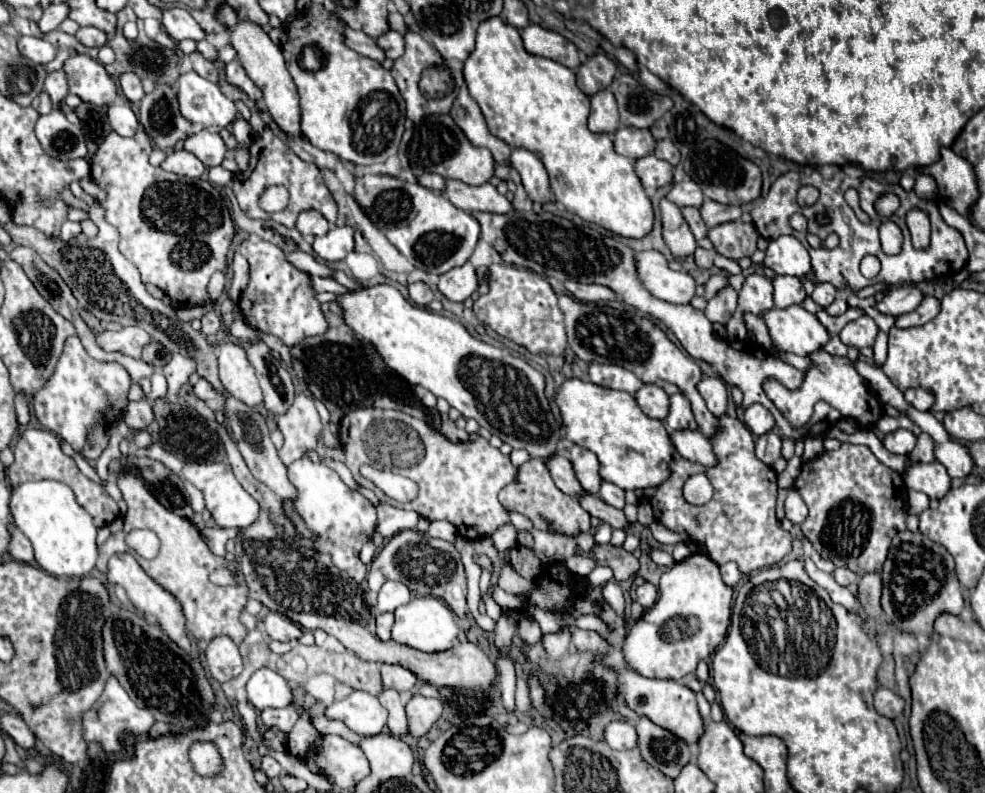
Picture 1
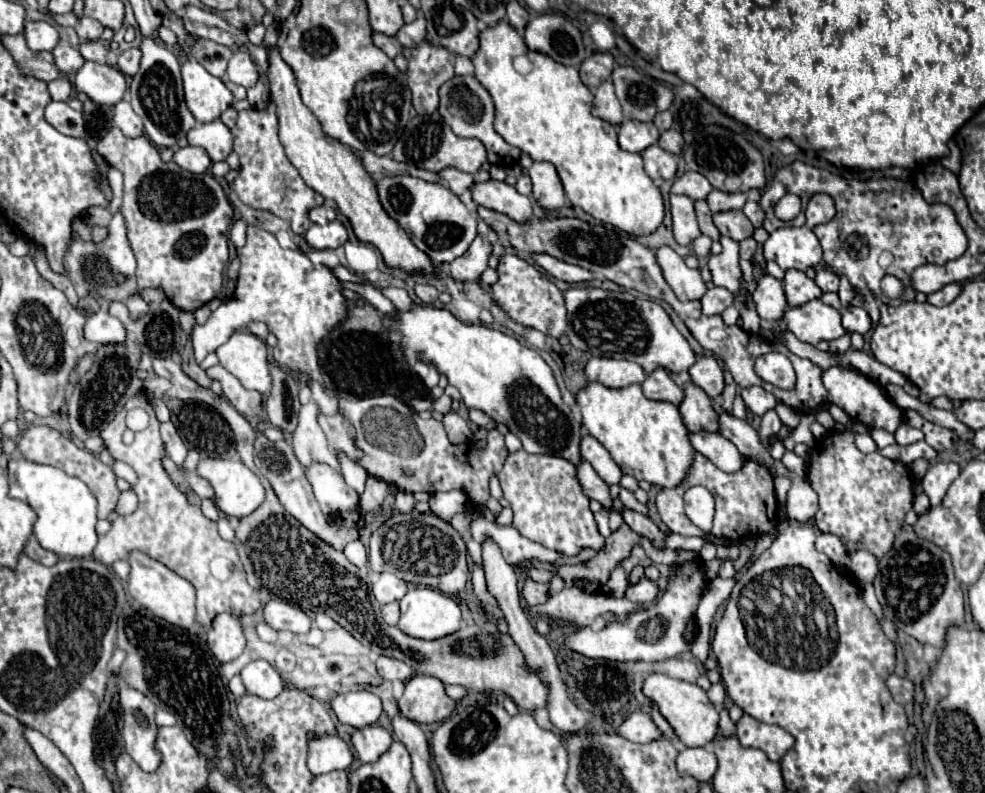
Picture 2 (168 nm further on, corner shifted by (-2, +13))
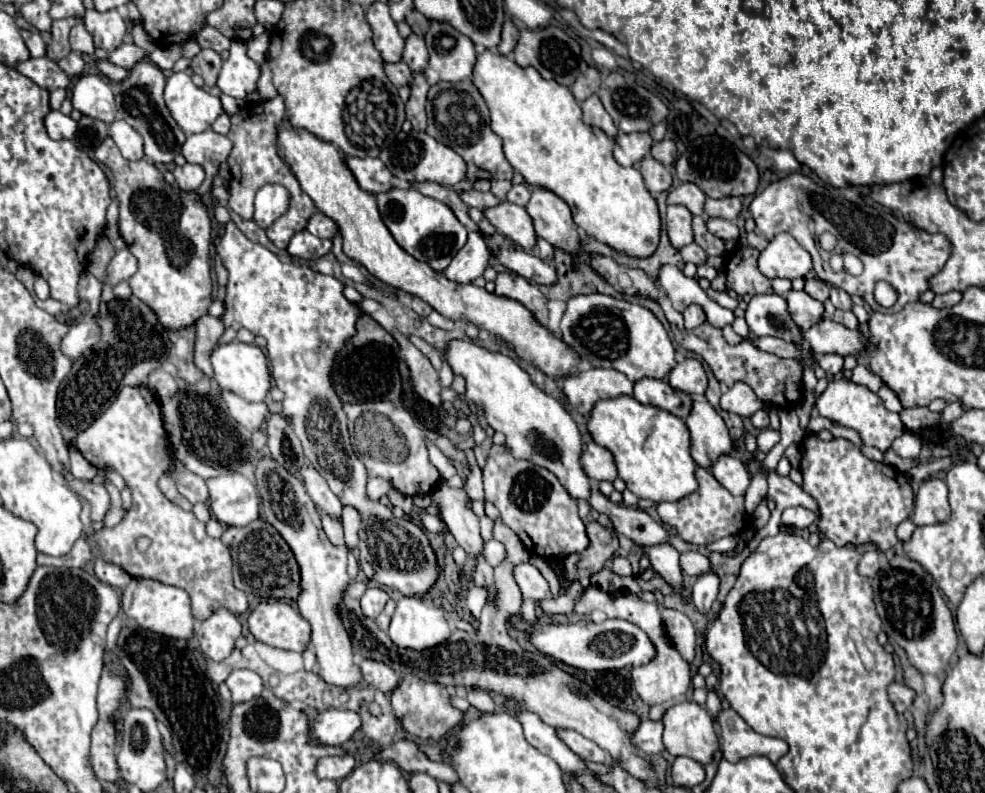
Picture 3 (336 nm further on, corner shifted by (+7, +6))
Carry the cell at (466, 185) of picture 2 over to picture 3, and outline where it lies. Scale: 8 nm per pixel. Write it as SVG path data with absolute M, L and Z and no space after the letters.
M465 190L465 192L459 192L461 200L467 204L467 206L473 206L473 208L489 208L491 204L499 204L499 198L495 198L491 192L479 192L479 190Z

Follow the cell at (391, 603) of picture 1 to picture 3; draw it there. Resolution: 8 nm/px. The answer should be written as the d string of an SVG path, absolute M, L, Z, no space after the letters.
M379 586L367 588L367 592L361 598L361 610L367 618L377 618L379 612L385 608L387 600L389 600L389 594L383 588Z

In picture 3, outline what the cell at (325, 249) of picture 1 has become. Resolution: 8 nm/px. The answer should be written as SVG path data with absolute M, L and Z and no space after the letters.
M303 230L303 232L297 232L291 238L291 242L287 246L287 252L295 258L305 258L305 260L321 258L327 252L331 252L331 240L321 240L321 238L313 236L311 232Z

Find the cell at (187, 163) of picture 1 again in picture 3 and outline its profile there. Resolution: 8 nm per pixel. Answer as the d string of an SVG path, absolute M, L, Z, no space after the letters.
M183 164L183 166L175 166L173 170L175 182L179 188L183 190L197 190L205 178L203 168L199 168L199 164Z

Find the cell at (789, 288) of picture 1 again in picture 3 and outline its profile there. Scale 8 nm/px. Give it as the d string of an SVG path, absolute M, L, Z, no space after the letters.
M789 290L785 300L789 304L789 314L793 322L799 328L809 328L815 320L823 316L823 304L811 298L805 290Z

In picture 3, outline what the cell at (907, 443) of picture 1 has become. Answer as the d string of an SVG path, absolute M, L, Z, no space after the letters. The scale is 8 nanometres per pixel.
M905 430L905 432L893 442L891 448L893 448L901 458L913 460L913 458L917 458L919 452L921 452L921 440L919 440L919 436L917 436L915 432Z

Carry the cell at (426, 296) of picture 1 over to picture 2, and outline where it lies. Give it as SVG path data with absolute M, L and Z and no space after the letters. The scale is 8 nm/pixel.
M416 285L414 287L414 291L416 291L416 295L418 295L418 299L422 301L422 303L434 303L436 299L438 299L438 291L436 291L436 287L432 287L432 285Z

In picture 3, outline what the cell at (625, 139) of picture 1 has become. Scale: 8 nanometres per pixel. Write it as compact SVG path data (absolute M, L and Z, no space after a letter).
M619 132L615 136L615 160L621 166L635 166L641 158L645 158L651 150L651 136L647 132L637 132L637 134L625 134Z

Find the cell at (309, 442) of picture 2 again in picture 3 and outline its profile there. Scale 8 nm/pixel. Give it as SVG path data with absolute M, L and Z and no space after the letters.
M309 464L301 466L301 478L305 482L305 488L307 488L307 494L311 496L311 500L327 514L333 514L333 516L341 516L341 500L331 492L327 480Z

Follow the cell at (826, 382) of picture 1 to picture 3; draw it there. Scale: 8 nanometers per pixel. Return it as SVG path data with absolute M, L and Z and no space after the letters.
M833 380L829 382L829 386L825 388L825 392L819 396L821 398L821 416L841 424L841 426L847 426L847 428L853 428L859 432L863 444L867 446L877 446L881 452L889 450L891 448L891 442L903 434L903 422L899 418L899 414L895 412L889 412L881 398L871 392L867 386L859 386L855 382L849 382L849 380Z

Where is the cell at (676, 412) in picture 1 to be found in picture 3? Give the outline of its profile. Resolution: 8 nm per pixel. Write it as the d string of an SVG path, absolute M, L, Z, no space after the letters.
M693 400L691 412L685 418L685 426L691 434L691 456L699 466L709 468L711 462L721 454L731 452L733 442L725 422L707 400Z

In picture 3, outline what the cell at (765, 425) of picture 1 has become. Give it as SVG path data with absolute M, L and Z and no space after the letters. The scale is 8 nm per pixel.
M737 382L733 388L729 388L723 396L721 396L721 408L733 414L739 414L741 418L749 418L753 416L757 410L761 410L765 404L755 396L755 392L743 384Z

